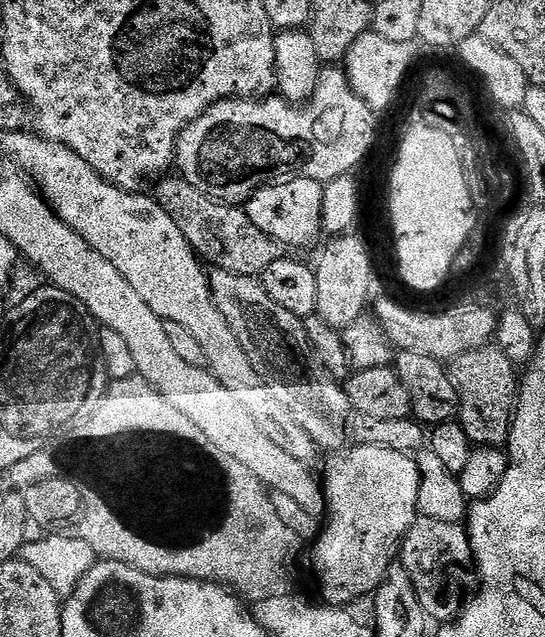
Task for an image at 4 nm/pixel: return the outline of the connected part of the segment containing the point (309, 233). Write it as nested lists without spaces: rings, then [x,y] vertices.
[[[305,176],[284,178],[259,188],[246,201],[246,211],[250,222],[254,222],[258,230],[270,234],[289,249],[304,248],[322,236],[324,189],[325,185],[321,181],[311,180]]]

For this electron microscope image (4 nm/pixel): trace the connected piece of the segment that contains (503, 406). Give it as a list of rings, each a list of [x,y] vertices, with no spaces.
[[[495,346],[470,350],[451,361],[450,371],[460,390],[458,419],[473,445],[498,448],[507,445],[518,403],[518,368]]]

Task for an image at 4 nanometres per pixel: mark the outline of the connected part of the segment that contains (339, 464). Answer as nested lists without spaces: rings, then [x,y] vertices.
[[[357,443],[355,447],[329,455],[332,457],[328,460],[328,469],[324,476],[322,472],[326,523],[314,541],[314,547],[316,572],[320,575],[320,588],[324,591],[322,600],[325,605],[352,606],[355,600],[360,600],[363,596],[371,597],[388,575],[388,569],[392,567],[398,552],[397,545],[403,541],[418,519],[420,467],[416,465],[415,459],[407,452],[386,450],[386,446]]]

